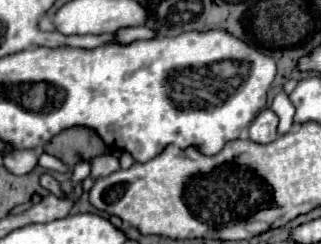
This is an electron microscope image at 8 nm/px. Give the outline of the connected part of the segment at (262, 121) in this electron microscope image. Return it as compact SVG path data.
M264 108L250 124L248 134L250 134L250 140L268 144L276 138L276 128L278 128L278 116L270 108Z

